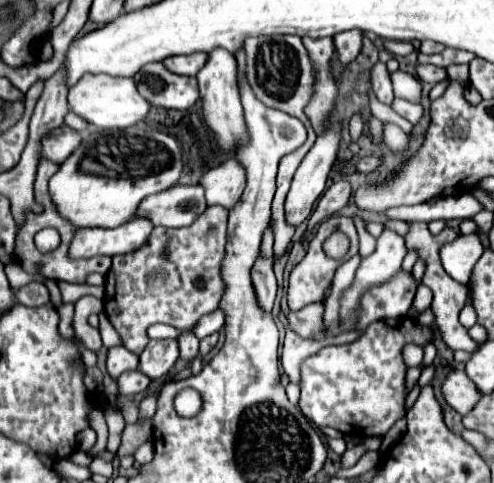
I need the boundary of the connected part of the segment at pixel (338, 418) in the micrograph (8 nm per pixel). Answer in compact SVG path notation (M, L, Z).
M413 317L381 319L365 329L365 333L349 345L327 345L319 353L305 359L301 367L301 413L319 429L333 427L345 435L359 439L383 437L395 421L403 419L405 409L405 361L403 347L415 343L419 347L433 341L433 329L421 327Z

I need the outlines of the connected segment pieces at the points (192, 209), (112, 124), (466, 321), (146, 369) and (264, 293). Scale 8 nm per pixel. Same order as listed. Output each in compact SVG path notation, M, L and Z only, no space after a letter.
M173 185L171 189L145 197L137 207L137 217L149 219L155 227L185 227L191 225L205 207L201 185Z
M83 75L71 89L69 89L69 109L83 117L87 123L101 127L101 129L125 129L137 125L145 119L149 111L149 103L137 93L137 87L129 77L111 77L111 75Z
M465 305L465 307L461 309L461 313L459 313L459 321L461 321L461 325L463 325L465 329L469 329L469 327L473 327L473 325L477 323L473 305Z
M155 339L149 341L145 351L139 355L139 369L149 379L161 379L169 373L179 359L179 343L177 339Z
M259 257L251 269L255 293L259 299L261 309L271 311L273 301L275 301L275 291L277 291L277 281L273 273L273 257Z

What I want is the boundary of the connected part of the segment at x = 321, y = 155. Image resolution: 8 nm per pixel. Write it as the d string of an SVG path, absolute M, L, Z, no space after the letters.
M331 125L327 129L325 135L317 137L313 149L305 155L305 159L301 161L295 177L293 177L293 183L291 183L291 189L287 193L287 199L285 199L285 219L289 225L293 227L299 227L309 215L311 215L311 209L313 209L313 203L321 197L323 189L325 189L325 183L327 183L327 177L329 177L329 171L331 171L331 165L337 157L337 149L339 149L339 129L335 125Z

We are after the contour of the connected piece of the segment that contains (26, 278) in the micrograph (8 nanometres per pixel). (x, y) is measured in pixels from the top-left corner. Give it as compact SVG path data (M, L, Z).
M11 262L4 268L5 274L12 288L18 289L27 283L32 281L44 282L45 277L40 274L29 275L21 269L21 266L17 262Z

